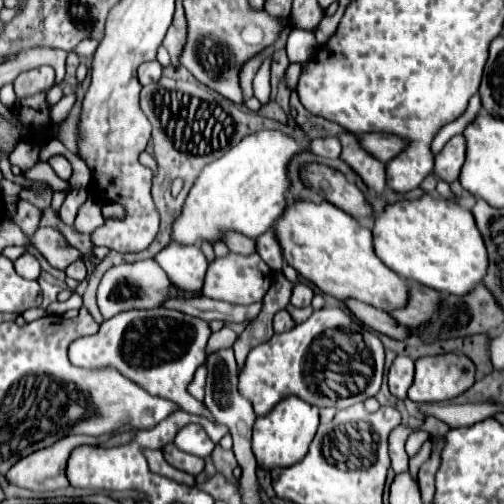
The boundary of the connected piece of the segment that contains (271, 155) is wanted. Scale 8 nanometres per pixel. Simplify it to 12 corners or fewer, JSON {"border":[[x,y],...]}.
{"border":[[243,137],[203,167],[173,241],[257,237],[287,207],[289,163],[337,159],[337,137]]}

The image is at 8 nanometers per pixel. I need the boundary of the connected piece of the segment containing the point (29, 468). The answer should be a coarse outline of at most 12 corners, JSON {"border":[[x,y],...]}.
{"border":[[67,435],[7,471],[31,491],[69,487],[65,469],[77,445],[95,437]]}

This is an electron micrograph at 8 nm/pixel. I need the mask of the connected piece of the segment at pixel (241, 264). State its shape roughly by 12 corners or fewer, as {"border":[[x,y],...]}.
{"border":[[229,253],[207,269],[203,295],[259,303],[270,267]]}

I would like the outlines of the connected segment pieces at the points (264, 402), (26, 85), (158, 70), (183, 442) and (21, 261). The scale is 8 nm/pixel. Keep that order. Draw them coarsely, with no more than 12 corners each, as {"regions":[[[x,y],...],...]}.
{"regions":[[[325,305],[251,349],[239,391],[347,407],[379,391],[379,337]],[[49,65],[35,67],[15,79],[17,97],[47,91],[55,85]],[[159,61],[139,67],[141,85],[157,83],[163,75]],[[199,425],[183,427],[177,449],[207,457],[213,441]],[[31,253],[15,261],[15,269],[25,279],[39,279],[41,265]]]}

